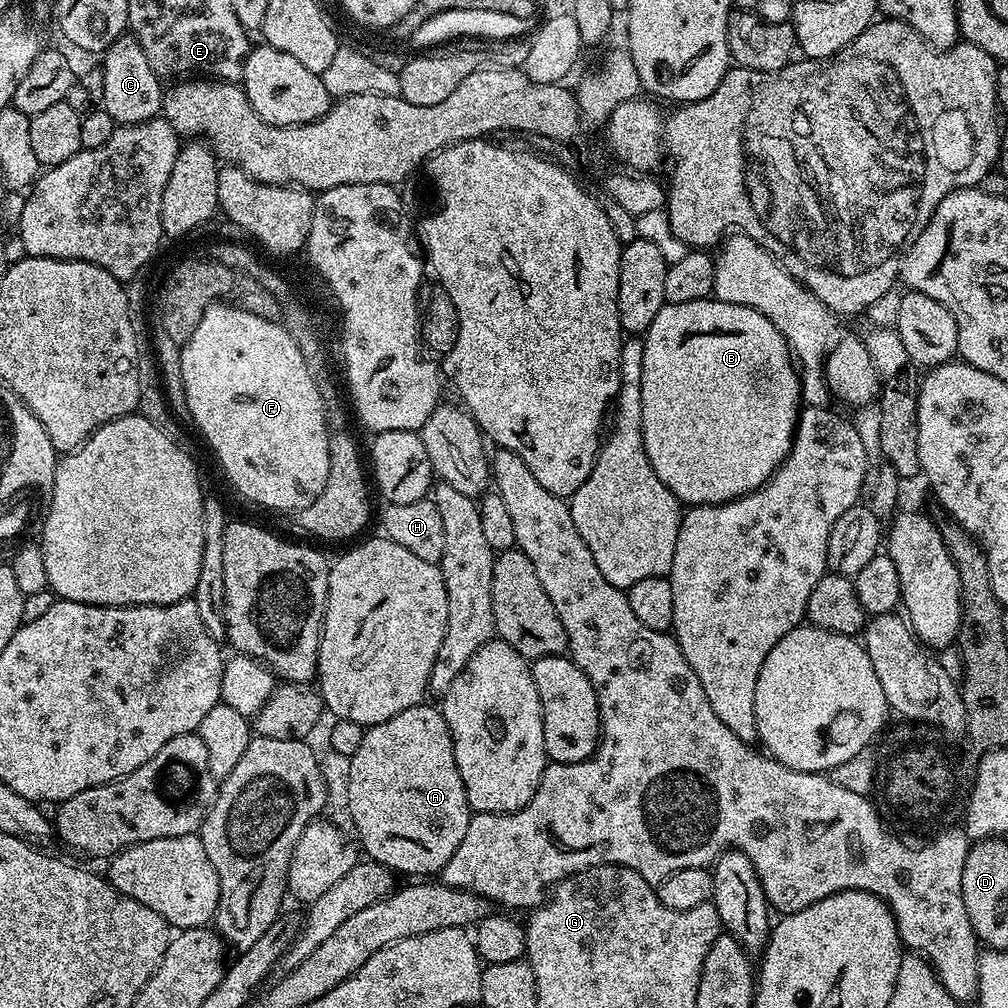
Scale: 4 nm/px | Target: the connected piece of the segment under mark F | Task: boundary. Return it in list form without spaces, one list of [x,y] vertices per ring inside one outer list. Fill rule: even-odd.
[[[212,302],[178,353],[188,416],[212,447],[228,480],[248,500],[276,512],[299,514],[322,494],[330,474],[330,435],[323,417],[320,385],[302,350],[274,322],[232,302]]]

